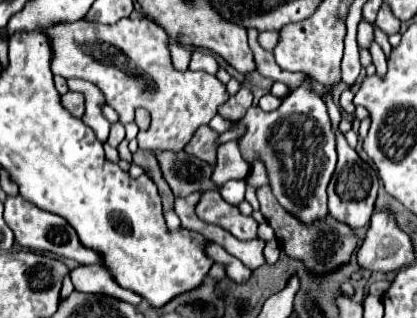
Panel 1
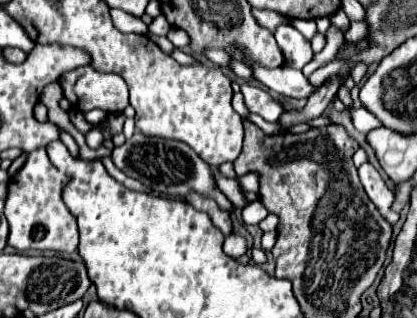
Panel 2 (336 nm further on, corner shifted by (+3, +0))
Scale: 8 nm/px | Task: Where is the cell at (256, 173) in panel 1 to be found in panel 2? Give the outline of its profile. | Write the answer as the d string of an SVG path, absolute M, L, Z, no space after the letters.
M329 27L329 35L326 35L326 45L323 50L316 53L311 62L309 62L302 69L302 73L308 78L315 70L328 64L335 59L337 53L337 45L339 45L339 39L343 39L341 31L337 27Z

